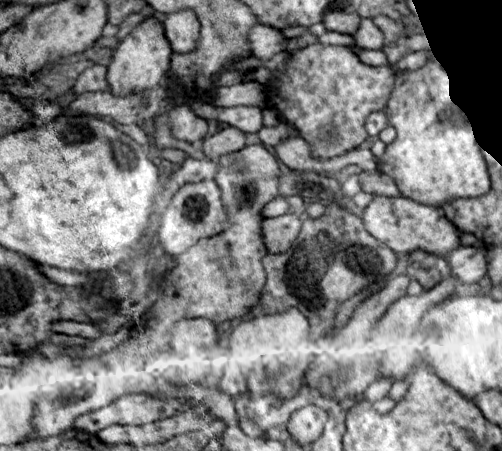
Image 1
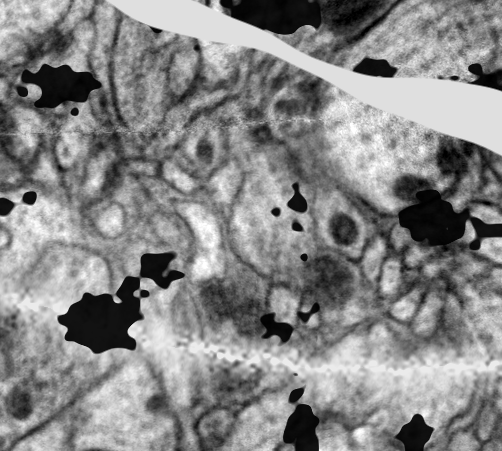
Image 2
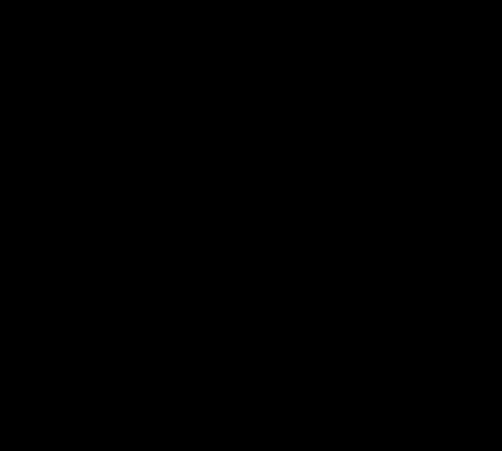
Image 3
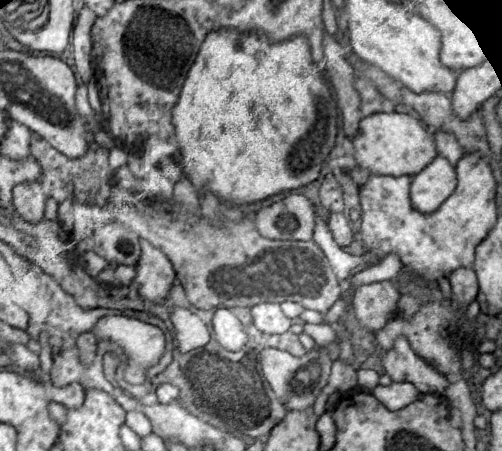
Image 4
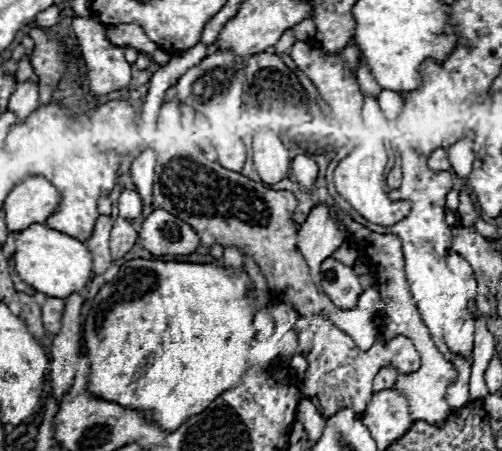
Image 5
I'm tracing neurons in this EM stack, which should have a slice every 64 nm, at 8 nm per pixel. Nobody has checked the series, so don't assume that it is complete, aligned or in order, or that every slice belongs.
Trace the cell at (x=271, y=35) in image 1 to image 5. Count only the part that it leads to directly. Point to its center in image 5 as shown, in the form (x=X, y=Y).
(x=23, y=100)

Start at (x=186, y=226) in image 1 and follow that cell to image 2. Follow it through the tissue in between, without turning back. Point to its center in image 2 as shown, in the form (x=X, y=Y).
(x=337, y=222)

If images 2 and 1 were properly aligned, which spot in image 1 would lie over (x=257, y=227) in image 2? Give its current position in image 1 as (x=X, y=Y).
(x=232, y=287)

